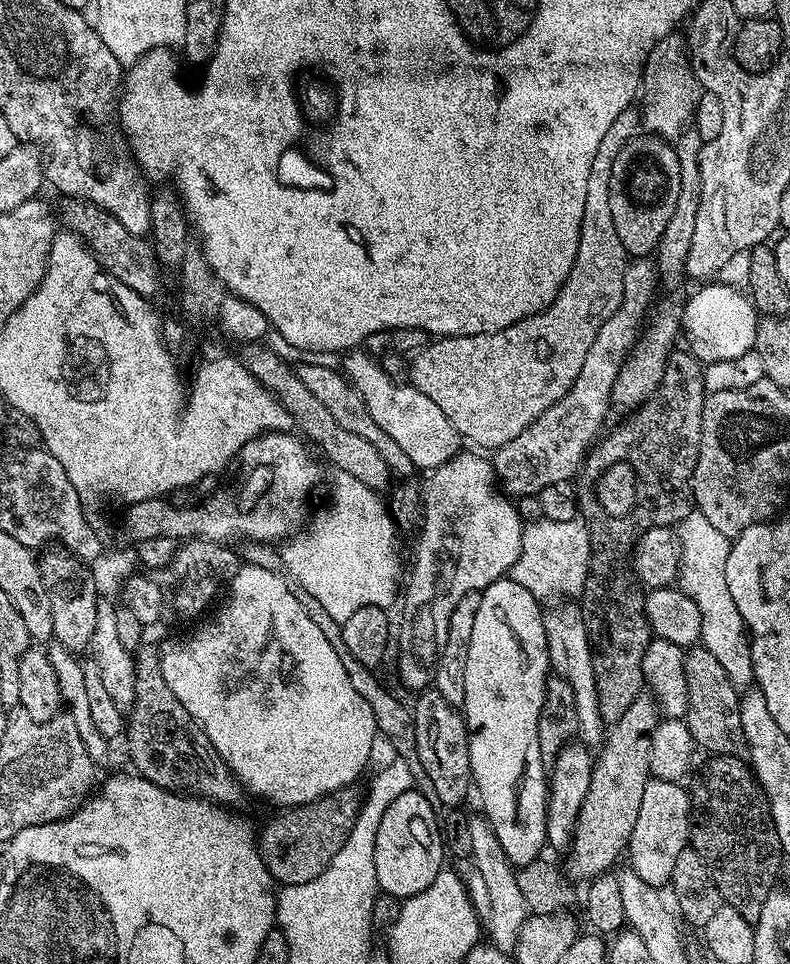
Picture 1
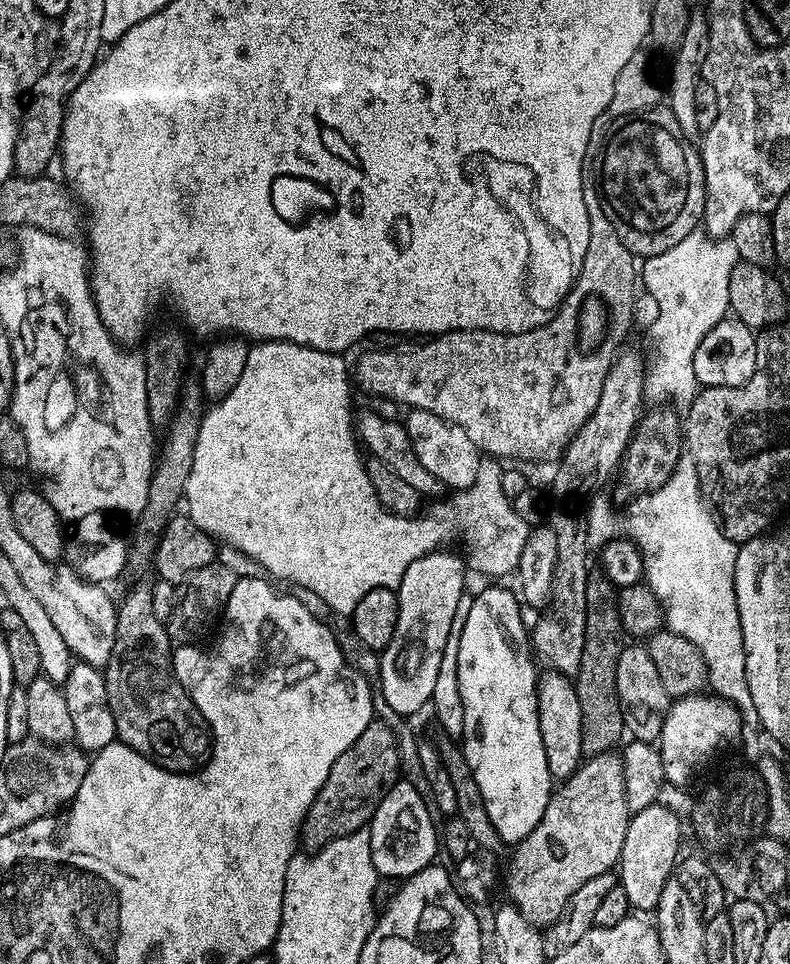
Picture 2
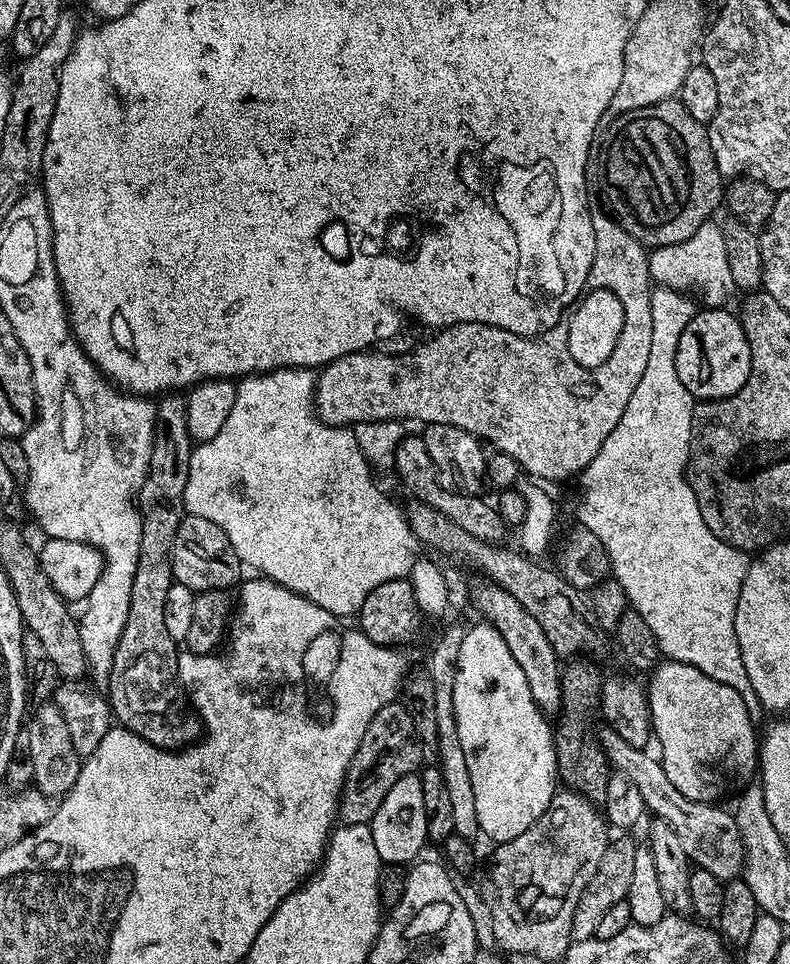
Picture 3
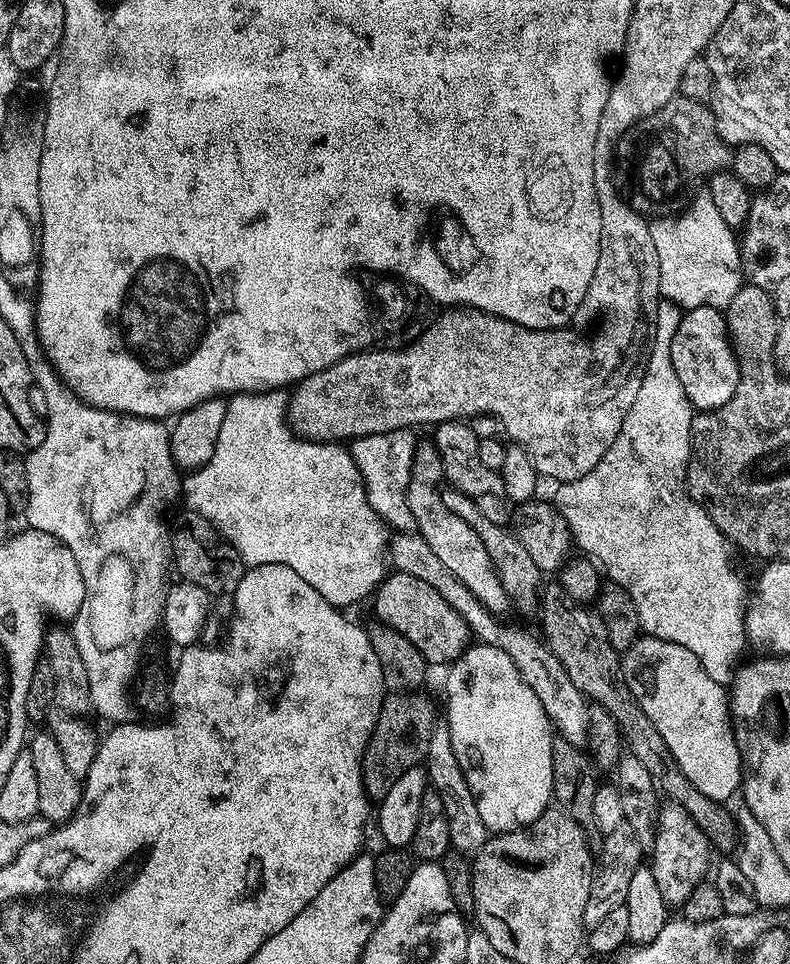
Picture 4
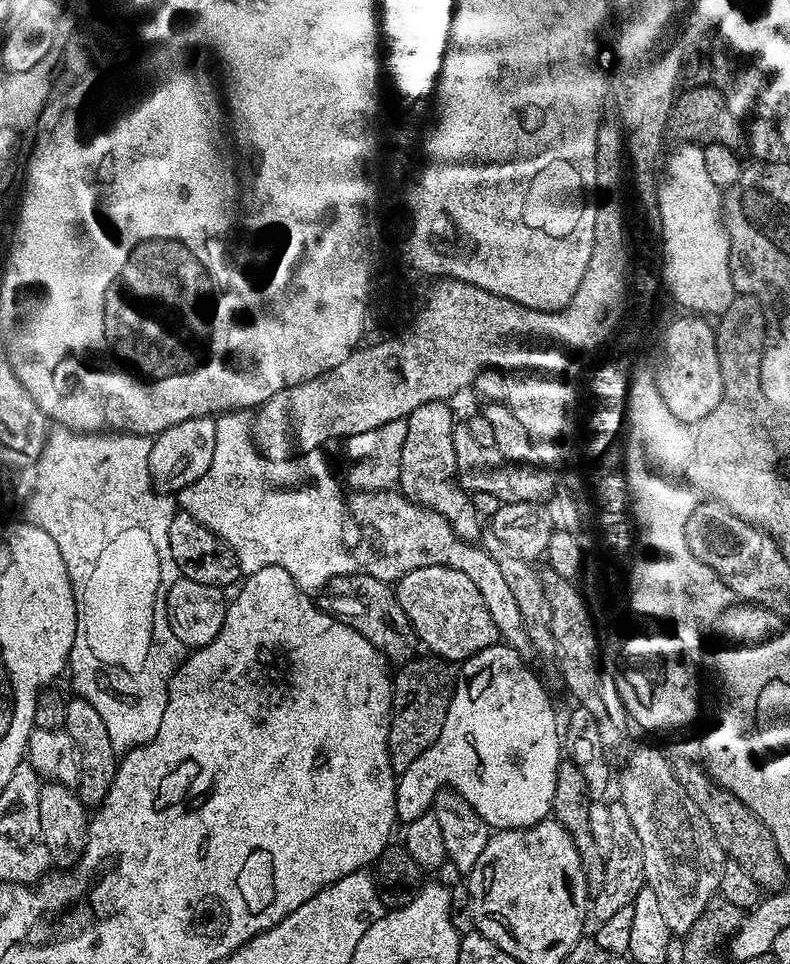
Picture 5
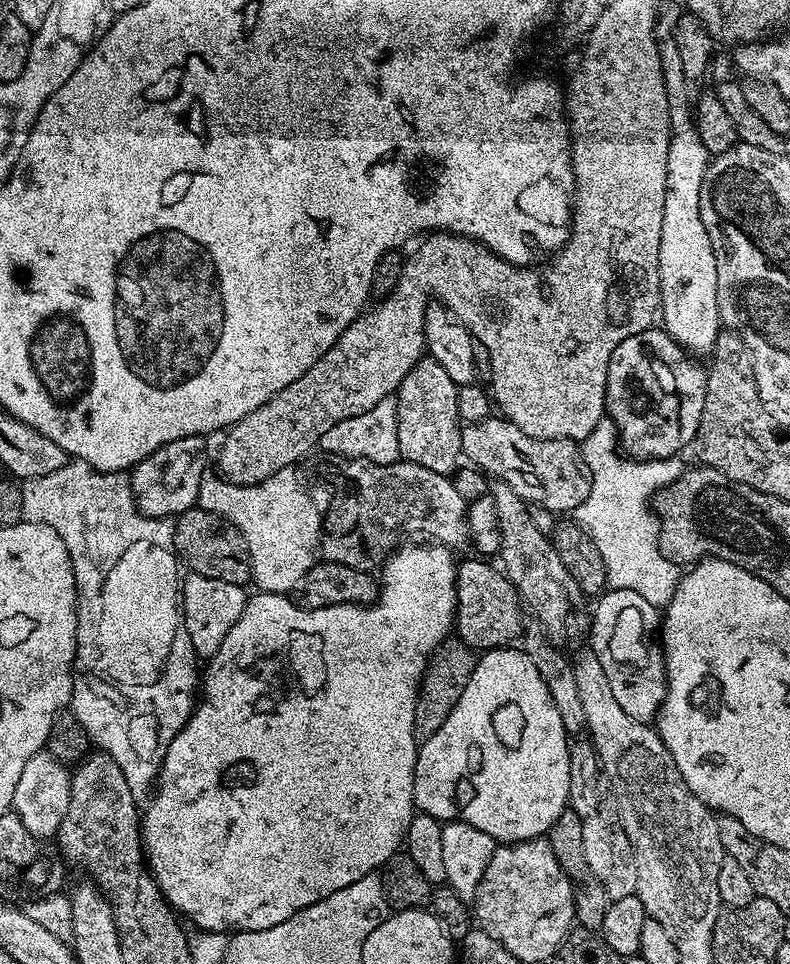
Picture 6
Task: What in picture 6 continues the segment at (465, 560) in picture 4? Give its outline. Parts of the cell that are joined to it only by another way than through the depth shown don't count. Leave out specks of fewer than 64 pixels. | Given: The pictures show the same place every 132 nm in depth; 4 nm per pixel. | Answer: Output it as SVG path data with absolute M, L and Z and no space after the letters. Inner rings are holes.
M421 358L402 378L394 397L397 402L400 455L411 464L426 466L434 474L451 477L462 460L462 421L458 414L458 386L442 366L431 358Z

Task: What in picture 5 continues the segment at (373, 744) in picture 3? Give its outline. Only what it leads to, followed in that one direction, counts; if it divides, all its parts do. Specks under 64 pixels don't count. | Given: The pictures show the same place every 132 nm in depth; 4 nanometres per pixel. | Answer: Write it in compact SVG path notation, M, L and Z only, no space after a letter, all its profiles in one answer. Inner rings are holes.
M415 658L401 664L392 676L392 714L388 722L388 753L392 771L402 774L418 754L422 754L442 734L452 701L454 672L439 658Z

